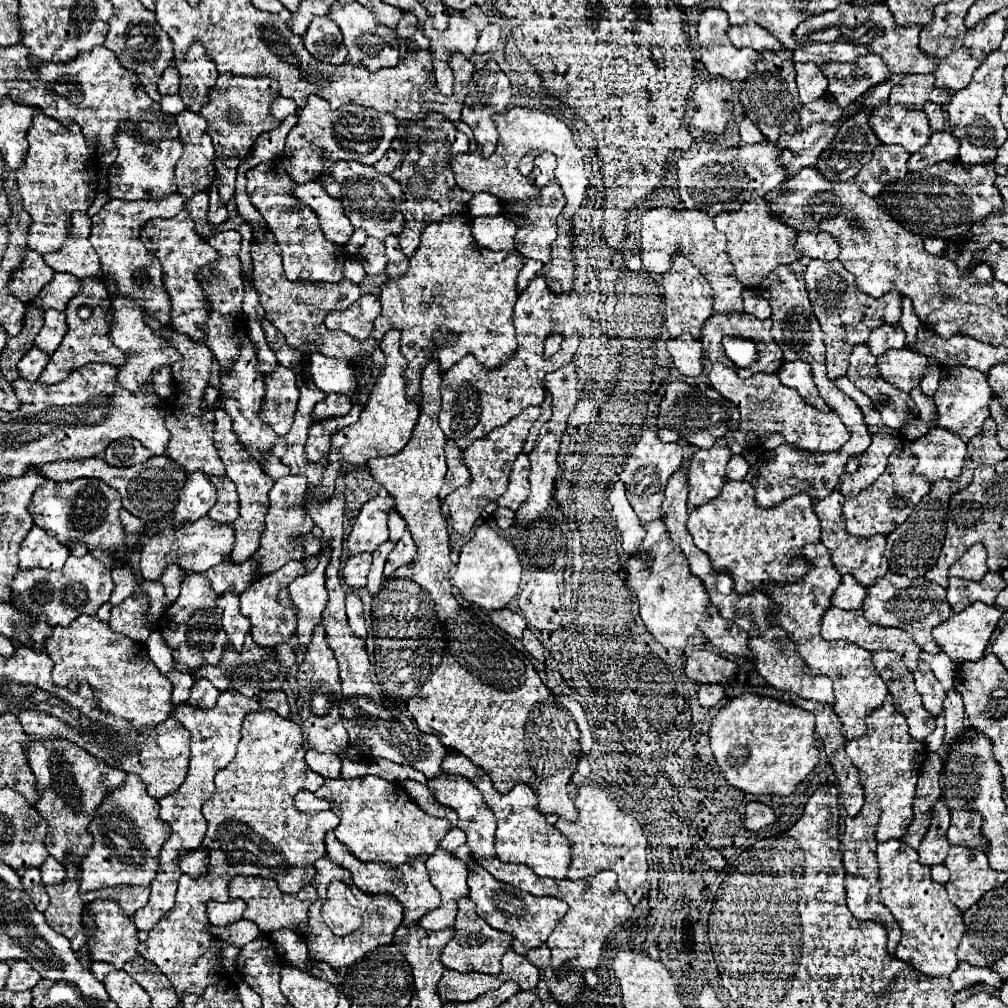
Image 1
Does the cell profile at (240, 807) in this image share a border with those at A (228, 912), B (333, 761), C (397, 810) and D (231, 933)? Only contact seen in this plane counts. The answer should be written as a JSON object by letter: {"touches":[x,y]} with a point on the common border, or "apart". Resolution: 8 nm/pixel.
{"A":{"touches":[207,906]},"B":{"touches":[311,768]},"C":{"touches":[336,816]},"D":{"touches":[209,931]}}

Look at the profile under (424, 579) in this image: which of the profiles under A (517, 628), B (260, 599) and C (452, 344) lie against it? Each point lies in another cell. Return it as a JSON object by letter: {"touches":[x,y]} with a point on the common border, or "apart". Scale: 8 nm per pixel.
{"A":{"touches":[503,630]},"B":"apart","C":{"touches":[421,374]}}

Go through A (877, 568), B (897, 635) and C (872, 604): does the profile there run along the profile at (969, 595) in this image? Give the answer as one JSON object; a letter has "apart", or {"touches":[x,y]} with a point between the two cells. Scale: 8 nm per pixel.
{"A":"apart","B":"apart","C":{"touches":[948,604]}}

